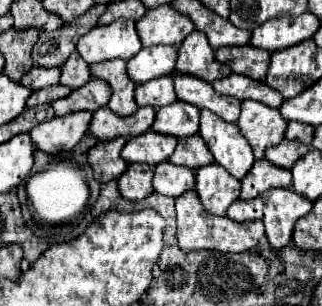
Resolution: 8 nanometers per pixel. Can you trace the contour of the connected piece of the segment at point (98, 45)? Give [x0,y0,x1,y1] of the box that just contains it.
[78,21,140,63]

